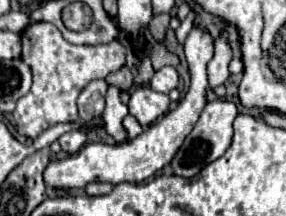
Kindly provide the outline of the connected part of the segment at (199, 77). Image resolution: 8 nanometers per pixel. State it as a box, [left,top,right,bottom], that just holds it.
[44,25,214,189]

